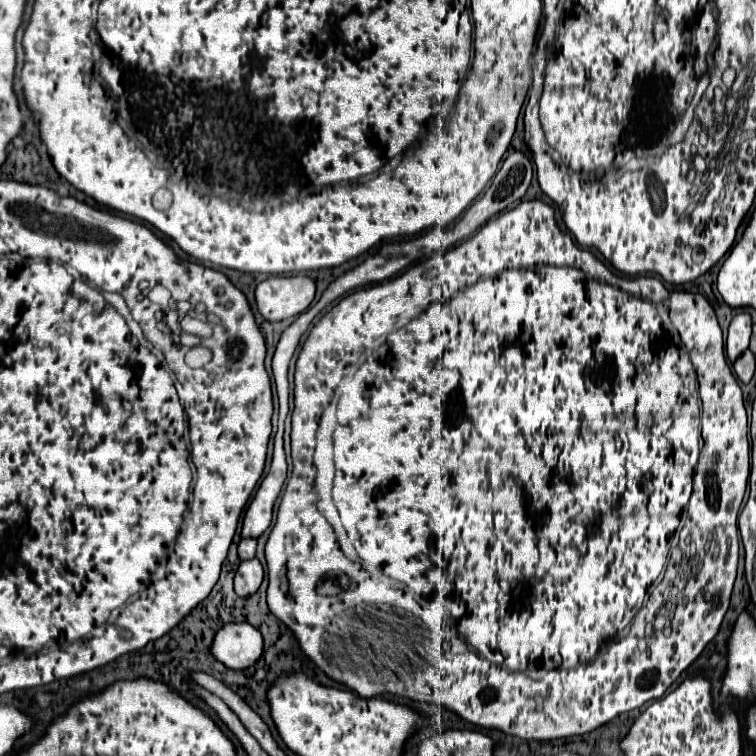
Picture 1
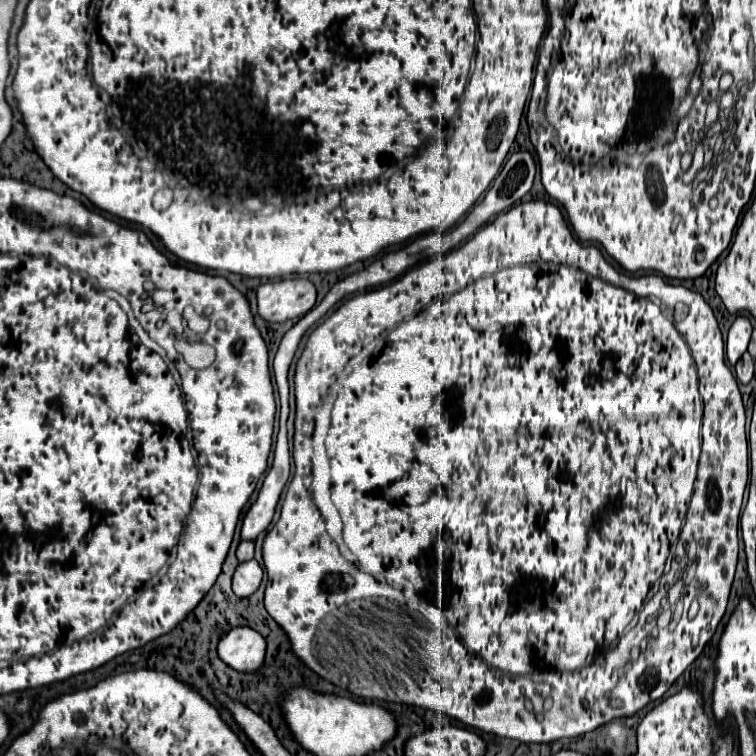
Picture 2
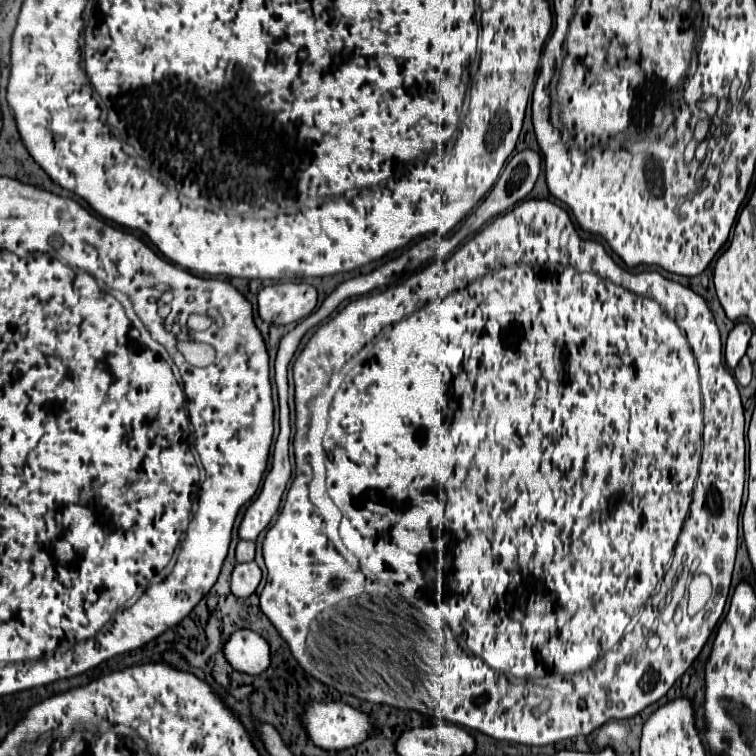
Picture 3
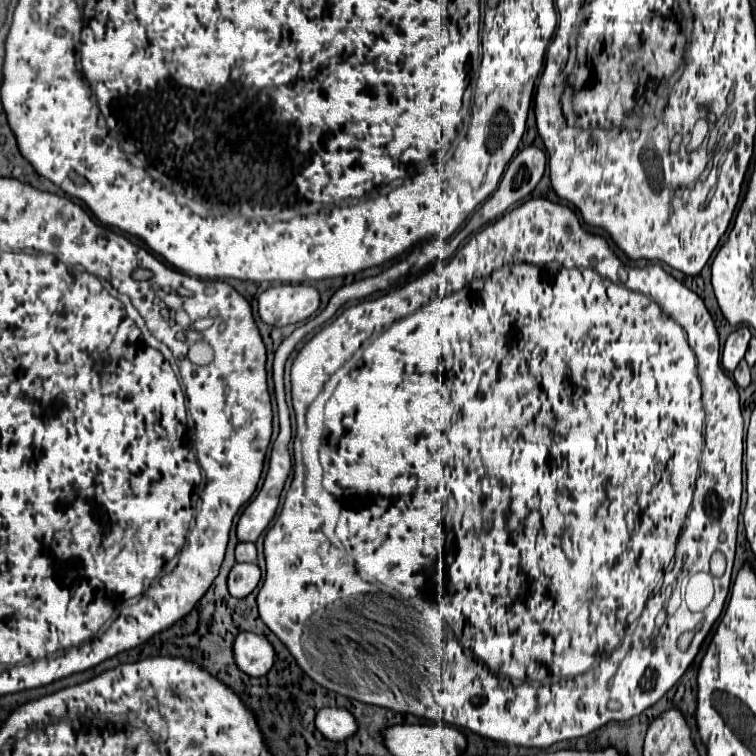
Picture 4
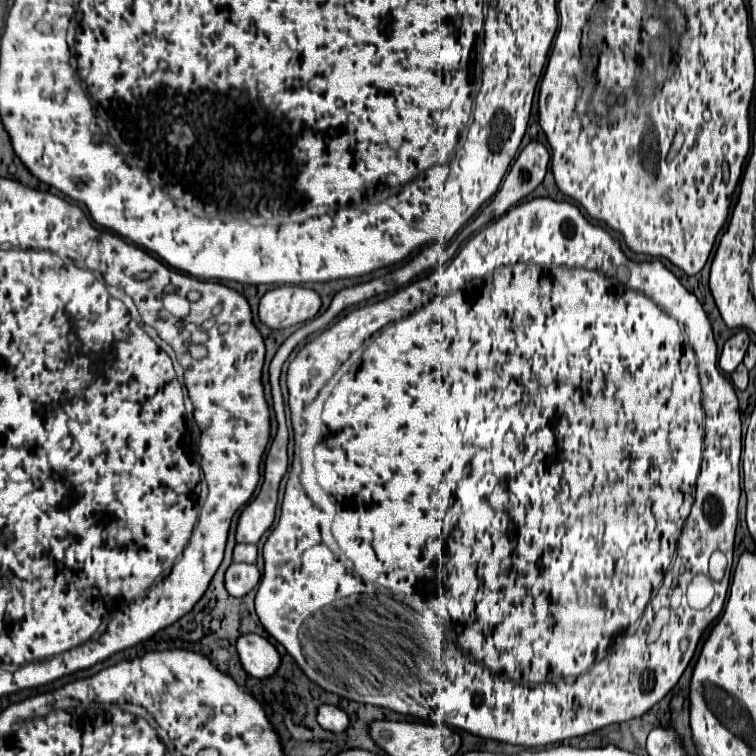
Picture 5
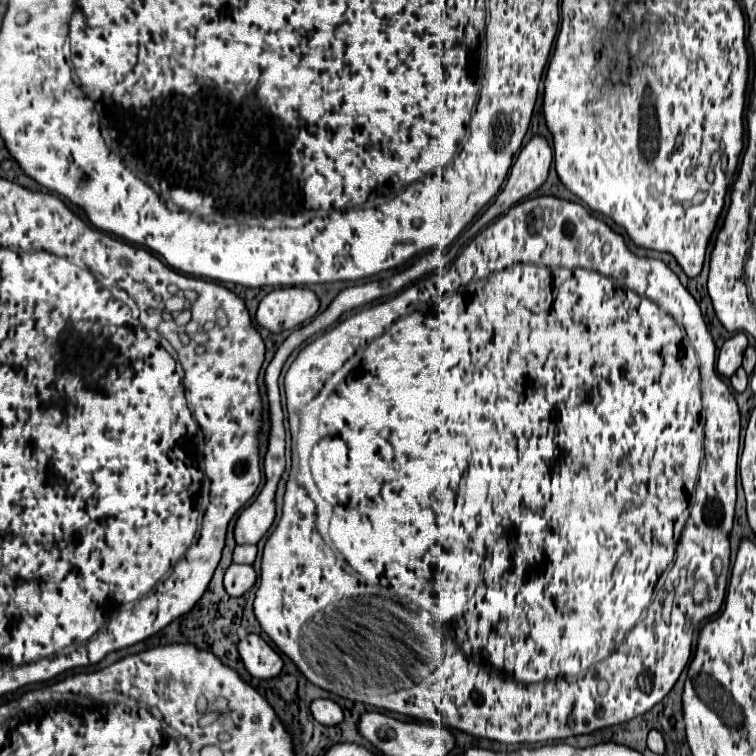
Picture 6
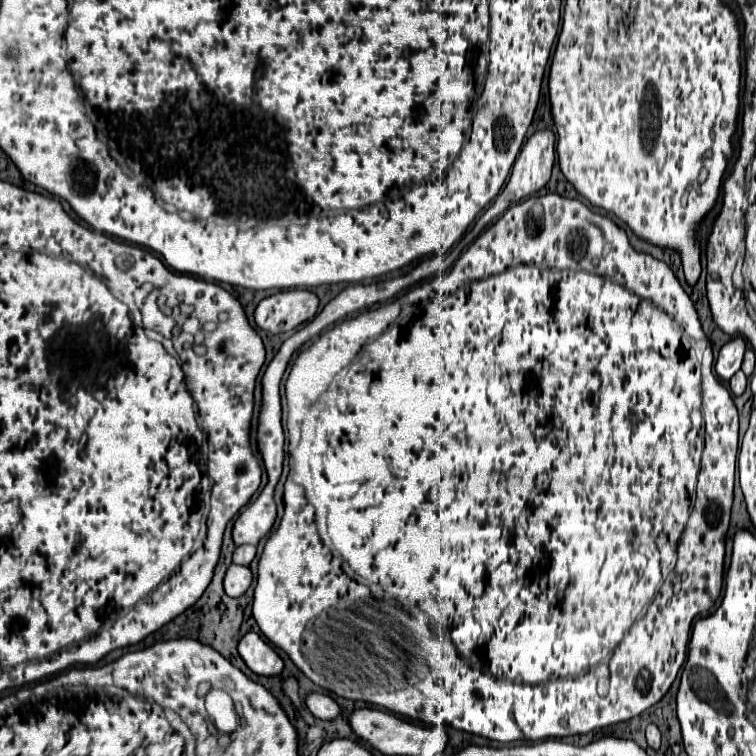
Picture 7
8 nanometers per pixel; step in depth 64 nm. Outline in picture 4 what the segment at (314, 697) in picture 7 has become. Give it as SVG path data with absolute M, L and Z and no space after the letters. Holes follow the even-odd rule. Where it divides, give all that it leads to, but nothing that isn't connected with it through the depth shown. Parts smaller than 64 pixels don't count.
M320 708L314 726L330 742L344 742L358 732L356 718L344 708Z

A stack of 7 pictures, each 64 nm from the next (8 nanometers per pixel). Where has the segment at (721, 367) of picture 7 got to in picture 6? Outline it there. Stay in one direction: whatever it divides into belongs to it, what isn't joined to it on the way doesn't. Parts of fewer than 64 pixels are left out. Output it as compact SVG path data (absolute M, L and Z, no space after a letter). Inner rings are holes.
M738 332L730 340L724 342L724 346L720 348L720 354L718 354L718 364L716 364L718 372L722 376L730 378L740 368L746 346L748 346L748 338L744 332Z

